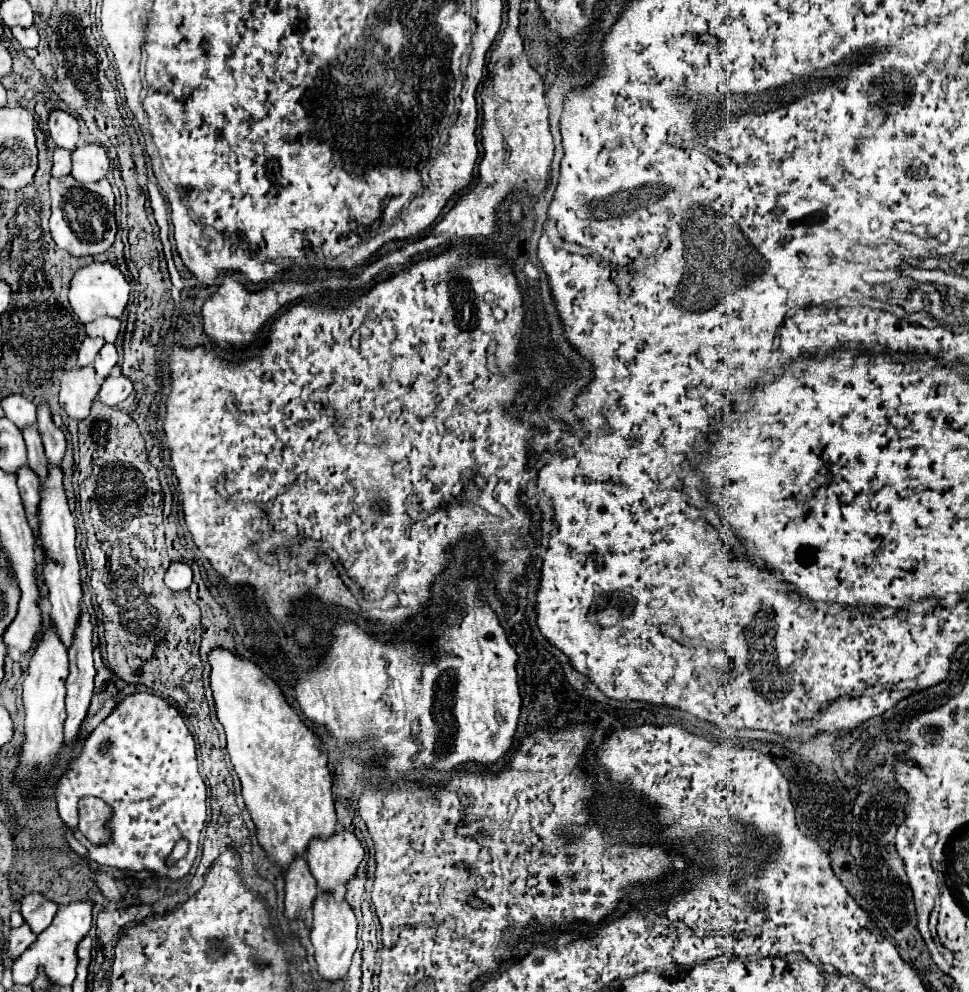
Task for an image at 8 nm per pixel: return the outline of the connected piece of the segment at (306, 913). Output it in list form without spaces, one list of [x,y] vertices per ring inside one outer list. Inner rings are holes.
[[[305,856],[295,858],[285,872],[285,918],[309,918],[317,896],[319,888],[309,872]]]

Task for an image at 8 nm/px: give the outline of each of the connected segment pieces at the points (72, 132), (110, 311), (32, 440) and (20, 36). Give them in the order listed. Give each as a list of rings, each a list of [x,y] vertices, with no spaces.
[[[55,108],[49,114],[49,134],[57,146],[73,150],[79,138],[79,124],[69,112]]]
[[[95,260],[95,262],[79,268],[73,274],[71,284],[69,284],[69,304],[83,324],[97,320],[101,316],[121,318],[123,308],[127,306],[127,300],[129,300],[129,292],[131,290],[129,290],[125,276],[111,262],[97,262]]]
[[[23,428],[23,438],[27,444],[27,458],[29,458],[29,468],[37,472],[37,476],[43,480],[47,476],[47,458],[43,452],[43,442],[37,432],[37,428]]]
[[[15,26],[11,32],[13,32],[15,40],[17,40],[17,42],[19,42],[23,48],[35,48],[35,46],[37,46],[37,42],[39,42],[37,28],[35,28],[35,26],[29,26],[29,28]]]

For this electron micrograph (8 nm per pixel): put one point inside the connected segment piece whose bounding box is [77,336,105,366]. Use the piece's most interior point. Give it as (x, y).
(90, 347)

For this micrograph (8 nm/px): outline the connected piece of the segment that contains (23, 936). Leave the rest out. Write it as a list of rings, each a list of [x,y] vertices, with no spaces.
[[[21,924],[19,928],[13,928],[9,932],[9,950],[7,950],[9,958],[17,960],[35,940],[37,940],[37,934],[31,932],[29,924]]]

